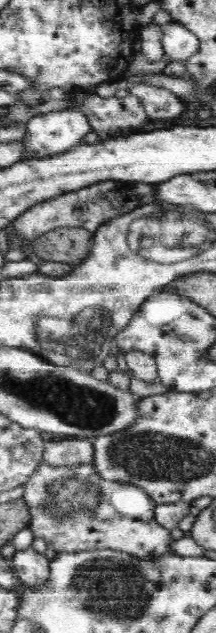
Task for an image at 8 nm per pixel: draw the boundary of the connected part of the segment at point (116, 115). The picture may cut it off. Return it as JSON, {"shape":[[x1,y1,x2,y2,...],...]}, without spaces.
{"shape":[[99,93,71,107,85,116,95,133,105,132,109,136,119,136,123,130,136,129,148,118,141,99,131,93,123,98]]}

